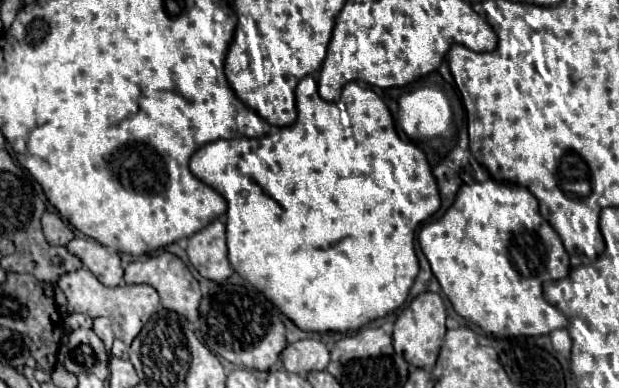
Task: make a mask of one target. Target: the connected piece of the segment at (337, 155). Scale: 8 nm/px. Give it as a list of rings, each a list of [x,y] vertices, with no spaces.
[[[305,76],[295,88],[295,102],[299,110],[299,118],[295,124],[279,128],[275,134],[261,138],[233,138],[205,144],[193,154],[189,162],[191,172],[201,182],[215,188],[227,202],[226,244],[233,270],[241,278],[249,280],[257,290],[261,290],[267,300],[271,300],[295,326],[305,332],[353,332],[367,322],[397,310],[407,300],[420,269],[414,250],[417,226],[429,220],[441,206],[437,182],[431,174],[425,154],[417,146],[407,144],[397,136],[391,112],[385,102],[371,88],[361,88],[359,82],[349,82],[342,91],[339,102],[327,102],[317,94],[315,80],[311,76]]]

